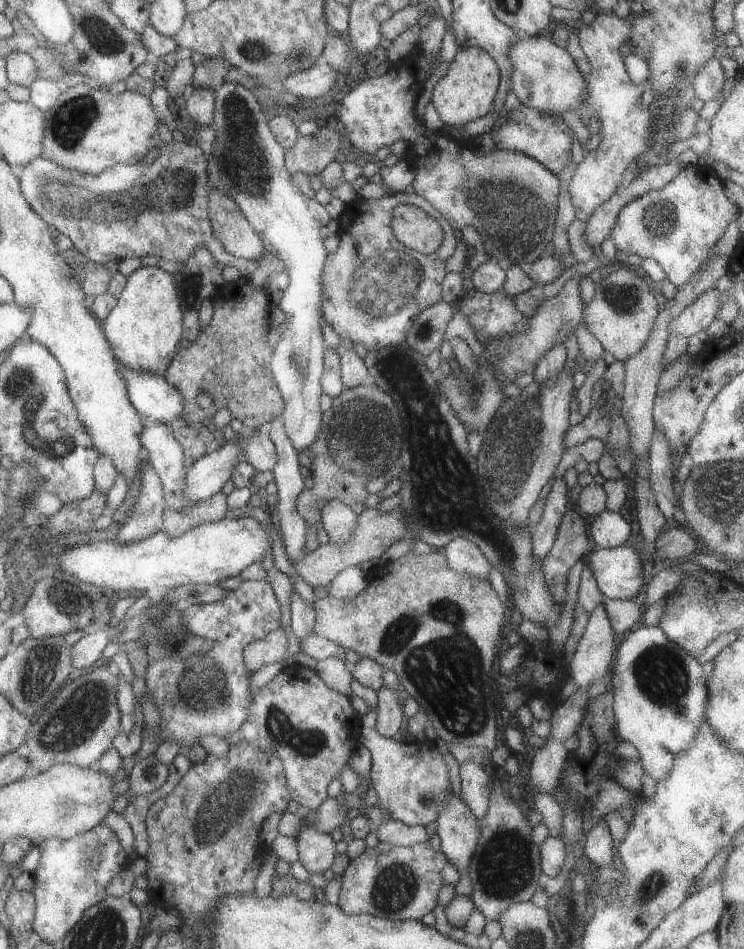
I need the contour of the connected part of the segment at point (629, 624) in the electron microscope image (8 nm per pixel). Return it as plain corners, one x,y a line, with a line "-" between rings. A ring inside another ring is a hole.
605,598
603,602
605,602
611,628
617,640
621,640
625,634
629,634
635,626
641,624
643,608
637,600
607,600

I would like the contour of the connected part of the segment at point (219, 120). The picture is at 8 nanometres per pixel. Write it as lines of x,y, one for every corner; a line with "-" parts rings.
223,82
219,88
213,90
215,96
215,110
213,110
213,128
215,128
215,136
217,142
213,146
213,154
207,154
209,160
209,168
207,168
207,178
209,178
209,188
215,188
219,192
225,192
227,196
231,196
239,210
243,212
243,216
247,218
249,226
255,230
255,234
259,234
265,252
277,256
283,266
285,272
289,276
289,284
281,294
281,300
277,304
277,308
283,312
285,322
281,324
283,332
281,332
281,340
275,344
273,348
273,356
271,356
271,374
273,380
283,396
283,412
281,412
281,422
285,428
285,434
289,438
289,442
293,444
293,448
297,450
297,454
305,448
309,448
309,444
315,440
317,432
319,432
319,424
321,424
321,410
319,410
319,398
323,396
321,392
321,374
323,374
323,354
325,354
325,342
321,336
321,272
325,266
325,248
323,248
323,240
319,238
319,228
327,226
327,222
331,220
331,216
327,214
325,206
319,206
315,200
303,196
291,182
291,174
285,170
283,162
285,162
285,148
273,138
265,116
259,110
257,100
253,98
253,94
249,90
245,90
241,84
237,82

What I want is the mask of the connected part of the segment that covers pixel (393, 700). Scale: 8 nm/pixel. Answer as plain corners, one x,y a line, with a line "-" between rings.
381,686
377,690
377,724
375,724
375,732
379,732
381,736
385,738
393,738
397,732
403,732
401,730
401,722
403,722
403,702
405,702
407,694
401,690
399,694
393,692
391,688
385,688

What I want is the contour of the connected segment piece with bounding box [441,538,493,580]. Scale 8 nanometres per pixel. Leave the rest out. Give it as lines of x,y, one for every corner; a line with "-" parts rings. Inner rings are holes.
455,538
451,540
445,548
441,548
445,554
445,562
451,570
455,572
465,572
471,576
477,576
481,580
487,580
489,570
493,568
483,554
479,552
479,548
467,540
467,538

